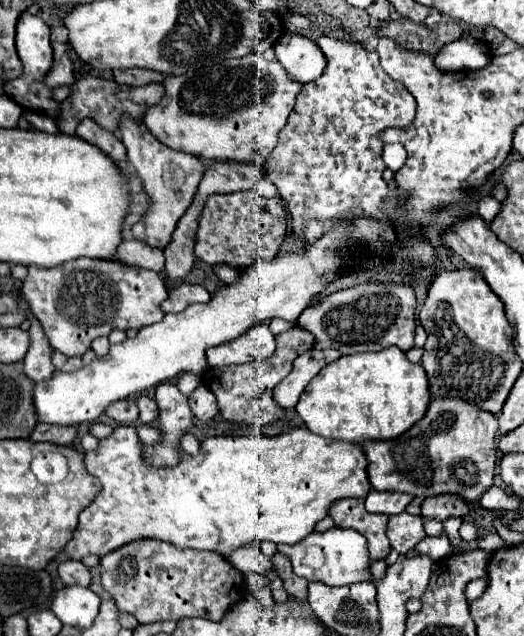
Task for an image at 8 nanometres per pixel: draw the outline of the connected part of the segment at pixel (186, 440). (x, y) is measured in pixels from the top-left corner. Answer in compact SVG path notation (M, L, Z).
M185 432L185 434L181 436L181 448L183 448L185 452L189 452L189 454L197 454L197 452L199 452L199 440L197 440L191 432Z

